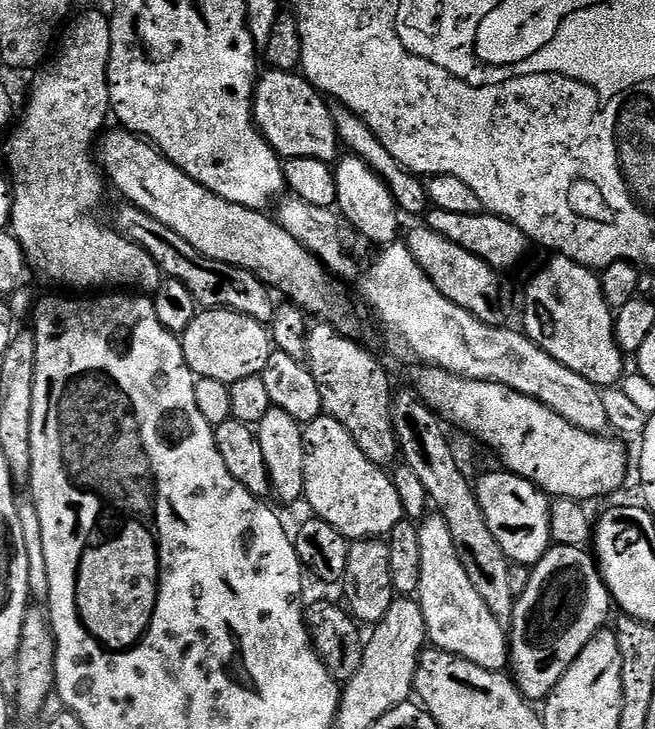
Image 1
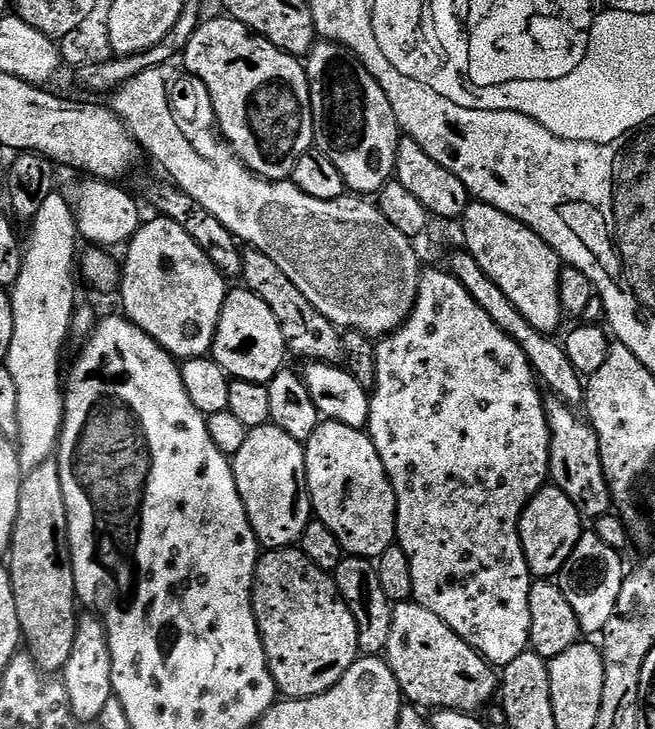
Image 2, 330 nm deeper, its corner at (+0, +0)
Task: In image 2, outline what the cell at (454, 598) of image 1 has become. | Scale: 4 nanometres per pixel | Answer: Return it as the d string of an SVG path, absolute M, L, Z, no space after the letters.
M432 266L429 270L421 271L420 281L418 282L418 296L412 307L412 312L408 315L407 322L404 323L394 332L389 332L376 344L376 386L370 392L370 418L368 419L367 434L374 442L374 450L378 450L378 458L382 458L382 466L386 470L386 474L390 478L390 482L394 486L394 494L396 495L396 538L402 550L406 550L406 558L410 558L410 578L414 578L414 586L412 587L412 595L415 603L421 604L426 610L430 610L430 614L438 614L438 618L442 618L442 622L446 622L446 626L450 626L450 630L454 630L454 634L458 634L458 638L462 638L471 646L474 651L483 656L489 664L493 666L503 666L514 662L514 658L518 658L518 654L529 651L530 645L530 590L534 583L532 571L528 569L528 563L524 557L522 550L522 542L520 541L520 516L524 512L524 507L527 506L535 492L540 491L549 483L550 477L548 474L548 463L550 462L550 430L548 429L548 415L544 409L545 397L540 396L542 393L541 385L538 383L536 374L533 372L530 362L526 358L526 354L522 350L522 346L518 346L518 342L514 342L514 338L510 338L506 333L494 324L494 318L490 318L490 314L486 314L486 310L482 310L482 306L478 306L478 302L474 302L474 298L470 298L470 294L466 290L466 286L462 286L462 282L458 282L458 278L454 278L451 272L441 270L438 267Z

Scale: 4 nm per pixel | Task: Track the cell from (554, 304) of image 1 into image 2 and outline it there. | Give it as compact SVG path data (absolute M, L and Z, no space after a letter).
M469 203L462 217L463 224L463 247L472 255L474 262L478 262L485 274L498 282L502 294L518 306L518 314L522 314L534 330L556 334L562 321L558 302L558 278L562 267L560 255L541 236L534 234L534 230L489 204Z

